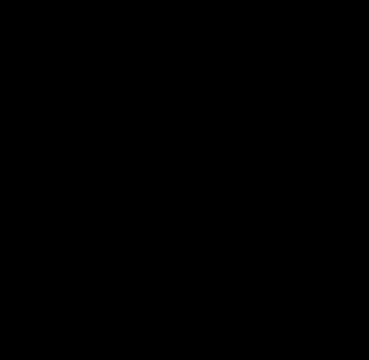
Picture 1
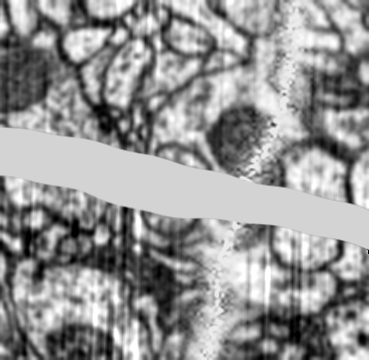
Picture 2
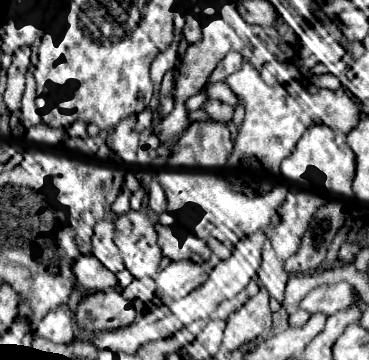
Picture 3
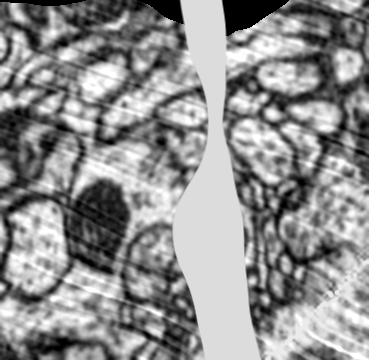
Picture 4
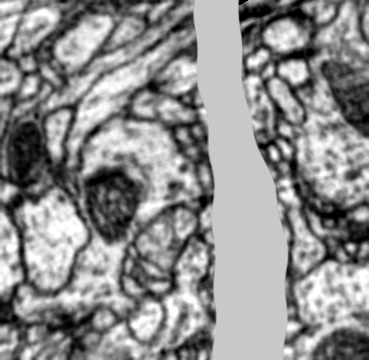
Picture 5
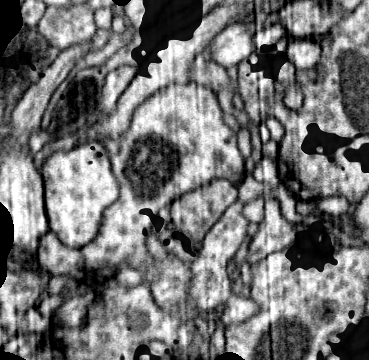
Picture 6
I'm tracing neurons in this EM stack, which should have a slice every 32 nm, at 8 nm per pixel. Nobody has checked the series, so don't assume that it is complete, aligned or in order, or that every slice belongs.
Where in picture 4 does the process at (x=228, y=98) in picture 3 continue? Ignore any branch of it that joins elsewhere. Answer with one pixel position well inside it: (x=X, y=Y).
(x=151, y=328)

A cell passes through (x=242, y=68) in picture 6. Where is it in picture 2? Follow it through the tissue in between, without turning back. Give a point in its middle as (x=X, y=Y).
(x=120, y=84)

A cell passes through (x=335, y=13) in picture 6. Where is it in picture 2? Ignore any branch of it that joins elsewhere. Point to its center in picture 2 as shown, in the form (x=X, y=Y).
(x=108, y=4)

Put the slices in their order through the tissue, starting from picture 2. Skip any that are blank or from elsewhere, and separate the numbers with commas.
2, 4, 3, 5, 6

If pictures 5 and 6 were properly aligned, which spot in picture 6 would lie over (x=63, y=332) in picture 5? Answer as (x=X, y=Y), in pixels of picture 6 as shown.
(x=87, y=287)

